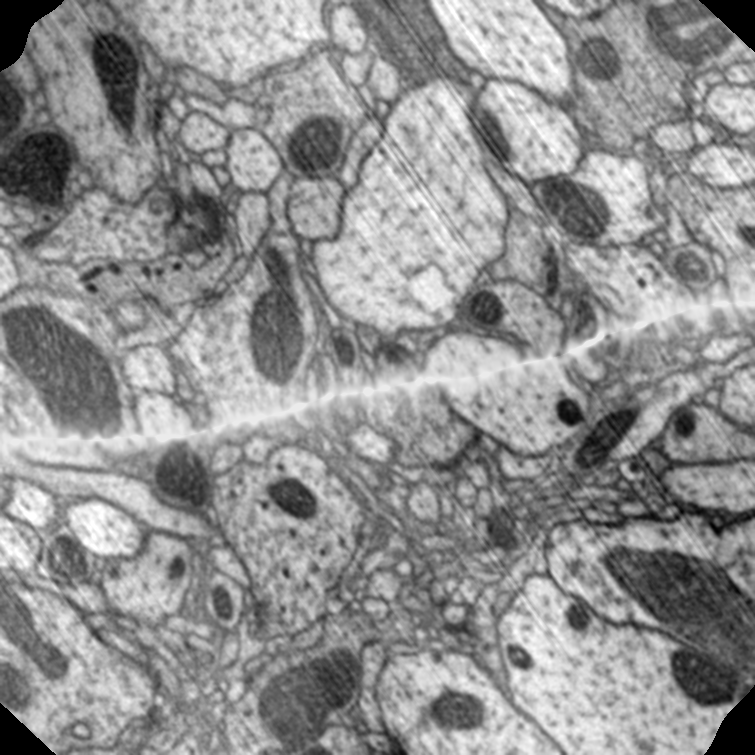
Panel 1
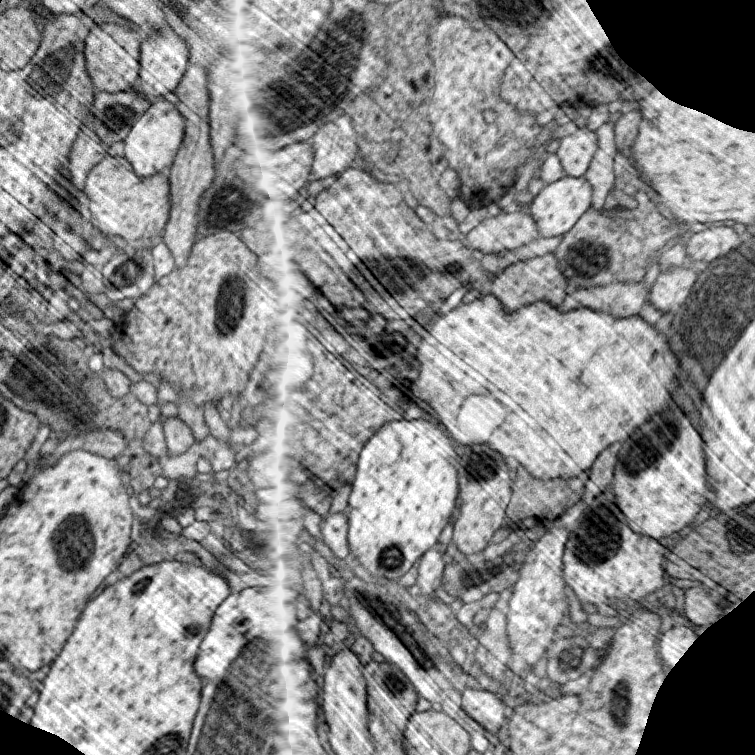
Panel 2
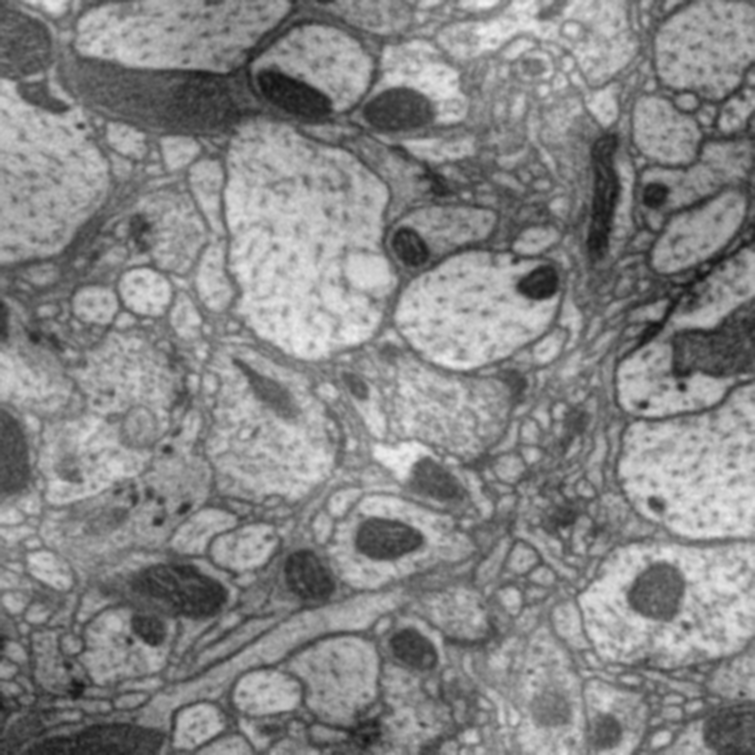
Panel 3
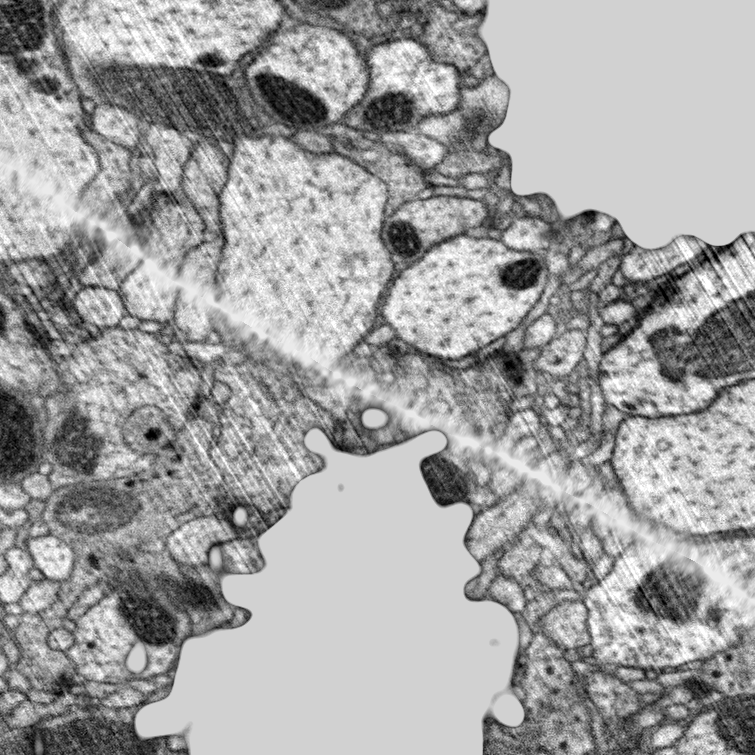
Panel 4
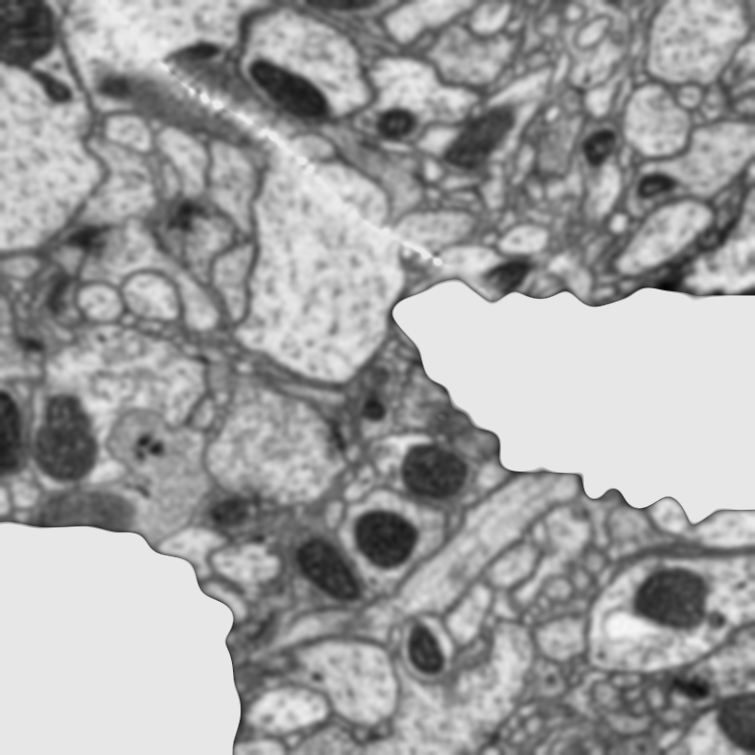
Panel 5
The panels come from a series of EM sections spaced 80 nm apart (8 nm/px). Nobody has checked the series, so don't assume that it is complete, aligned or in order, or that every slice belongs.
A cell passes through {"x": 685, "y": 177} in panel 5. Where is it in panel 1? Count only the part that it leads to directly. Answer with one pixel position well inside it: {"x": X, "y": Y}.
{"x": 697, "y": 433}

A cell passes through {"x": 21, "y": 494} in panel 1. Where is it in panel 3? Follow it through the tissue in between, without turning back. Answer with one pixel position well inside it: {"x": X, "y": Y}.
{"x": 194, "y": 727}

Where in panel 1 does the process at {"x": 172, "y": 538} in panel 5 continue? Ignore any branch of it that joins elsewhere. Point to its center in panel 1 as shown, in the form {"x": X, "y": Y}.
{"x": 148, "y": 368}

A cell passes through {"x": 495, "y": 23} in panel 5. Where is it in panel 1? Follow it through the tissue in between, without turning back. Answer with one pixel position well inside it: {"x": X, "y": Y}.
{"x": 721, "y": 166}

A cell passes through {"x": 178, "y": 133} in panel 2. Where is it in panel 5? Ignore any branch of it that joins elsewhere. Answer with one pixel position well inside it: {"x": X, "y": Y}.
{"x": 280, "y": 712}

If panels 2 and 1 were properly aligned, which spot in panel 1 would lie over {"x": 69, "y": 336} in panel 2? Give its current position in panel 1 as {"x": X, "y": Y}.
{"x": 262, "y": 674}

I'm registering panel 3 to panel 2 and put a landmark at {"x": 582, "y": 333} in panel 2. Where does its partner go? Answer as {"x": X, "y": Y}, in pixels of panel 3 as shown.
{"x": 242, "y": 208}

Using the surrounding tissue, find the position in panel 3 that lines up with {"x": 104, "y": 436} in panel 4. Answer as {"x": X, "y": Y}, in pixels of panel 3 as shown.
{"x": 98, "y": 447}

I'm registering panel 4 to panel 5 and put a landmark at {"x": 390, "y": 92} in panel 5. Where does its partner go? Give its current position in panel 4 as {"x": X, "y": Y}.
{"x": 380, "y": 82}

